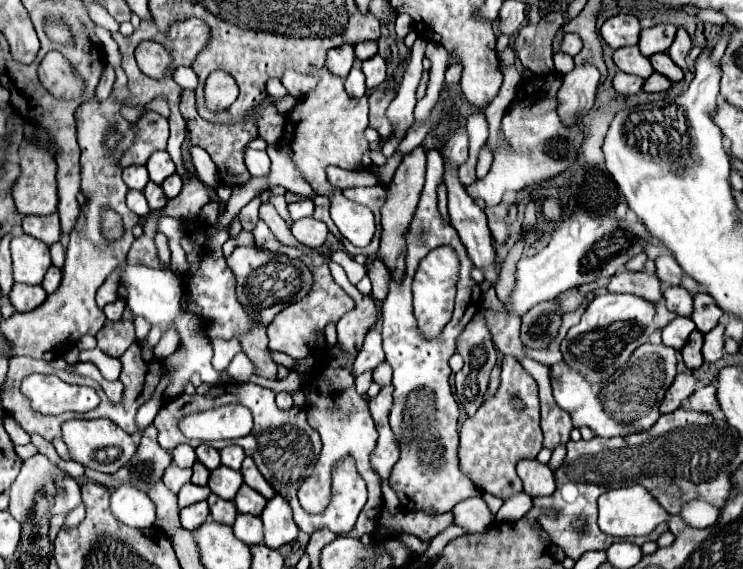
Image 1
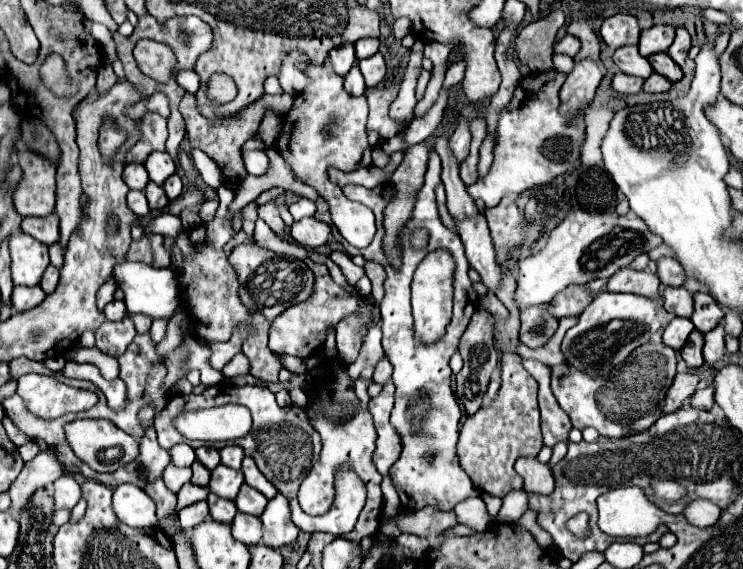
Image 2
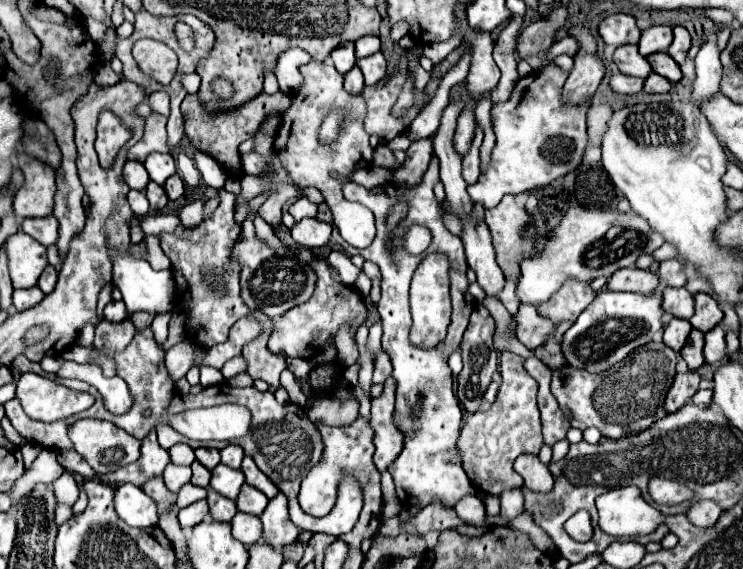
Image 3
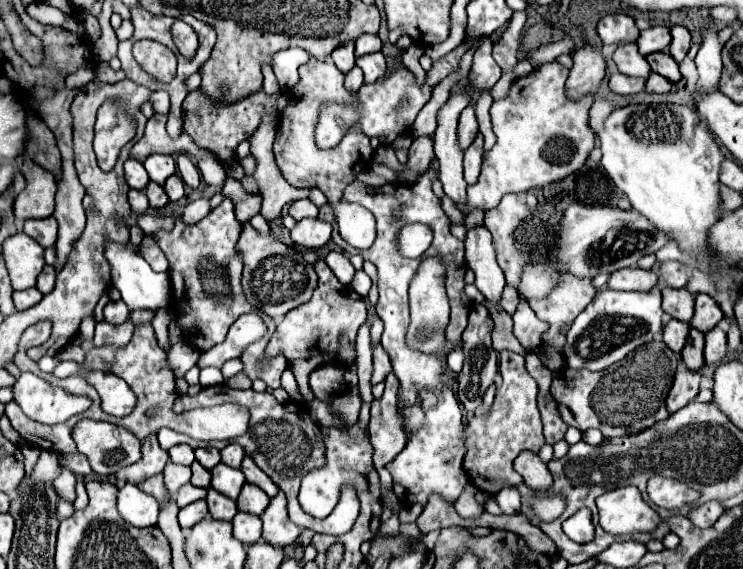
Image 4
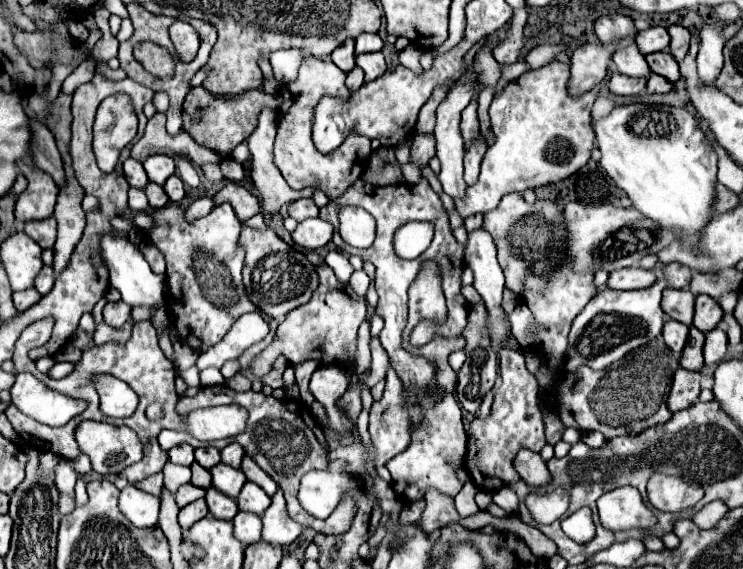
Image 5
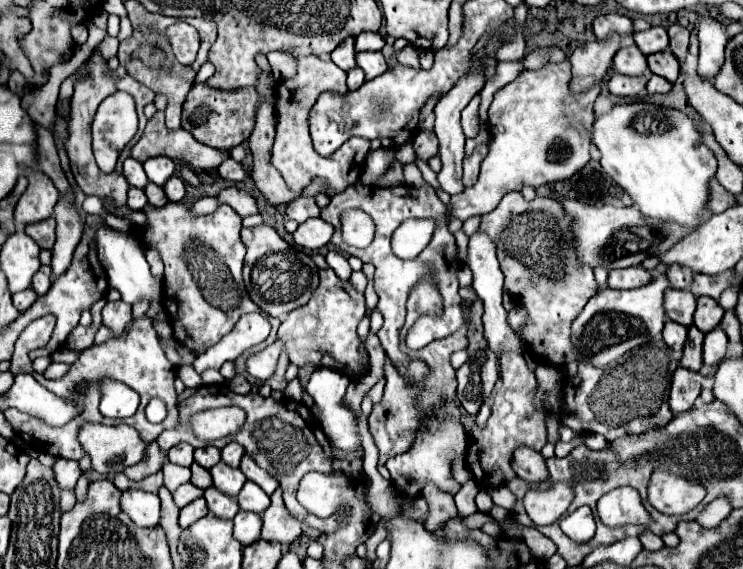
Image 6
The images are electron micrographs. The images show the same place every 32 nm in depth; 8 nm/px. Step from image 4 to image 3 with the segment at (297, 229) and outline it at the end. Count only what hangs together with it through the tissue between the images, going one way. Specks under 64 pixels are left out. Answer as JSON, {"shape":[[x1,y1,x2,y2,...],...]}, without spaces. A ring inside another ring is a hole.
{"shape":[[302,218,292,226,292,238,306,248,320,248,328,242,332,226,326,222,320,222,316,218]]}

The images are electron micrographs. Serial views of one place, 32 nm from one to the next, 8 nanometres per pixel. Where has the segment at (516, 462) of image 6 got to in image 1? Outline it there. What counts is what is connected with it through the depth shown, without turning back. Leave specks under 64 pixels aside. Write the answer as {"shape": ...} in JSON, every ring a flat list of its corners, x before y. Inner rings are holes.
{"shape":[[538,460,518,462,518,476,524,484,524,492,530,496,550,496,556,488,554,472]]}

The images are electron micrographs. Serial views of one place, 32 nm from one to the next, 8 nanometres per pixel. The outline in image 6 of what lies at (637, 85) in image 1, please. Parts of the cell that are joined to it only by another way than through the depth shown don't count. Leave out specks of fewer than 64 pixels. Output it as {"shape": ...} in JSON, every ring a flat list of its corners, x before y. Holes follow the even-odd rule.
{"shape":[[612,74,608,82,608,90,616,96,638,96,646,90,646,76,624,76,624,74]]}

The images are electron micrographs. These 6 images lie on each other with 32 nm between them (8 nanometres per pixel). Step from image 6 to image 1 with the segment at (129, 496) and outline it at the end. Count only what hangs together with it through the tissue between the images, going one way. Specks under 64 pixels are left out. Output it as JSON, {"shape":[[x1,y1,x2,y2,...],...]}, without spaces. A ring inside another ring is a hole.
{"shape":[[124,484,110,494,110,510,116,520,132,528,150,528,156,520,154,502,132,484]]}

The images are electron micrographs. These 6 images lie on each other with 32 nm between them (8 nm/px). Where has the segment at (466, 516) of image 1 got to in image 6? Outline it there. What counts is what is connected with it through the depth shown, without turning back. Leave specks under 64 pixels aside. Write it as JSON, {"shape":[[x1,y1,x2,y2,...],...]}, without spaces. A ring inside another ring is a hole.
{"shape":[[470,478,466,484,462,484,462,488,460,488,460,492,454,496,456,498,456,508,458,508,458,514,462,516,462,518,466,518,466,516,470,516,470,514,474,514,478,508,476,508,476,504,474,504,474,496,478,494,478,484,474,482,474,478]]}

